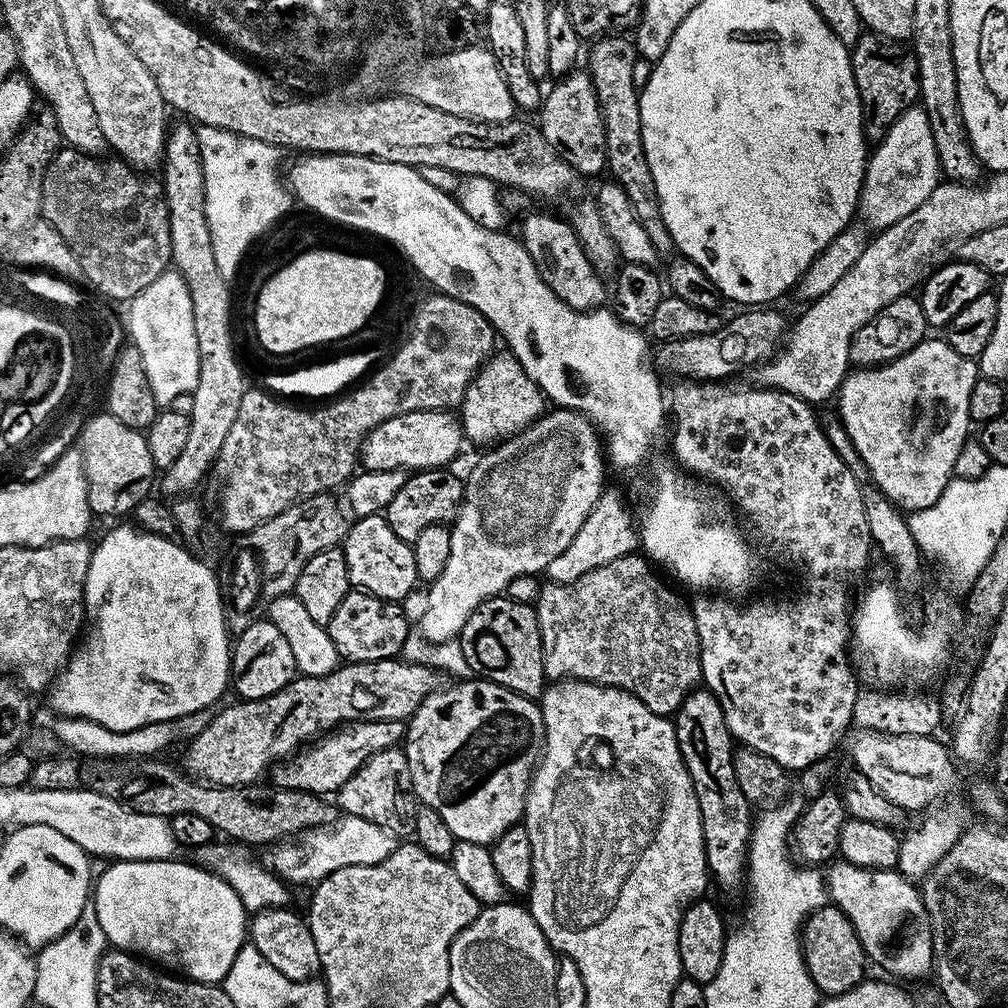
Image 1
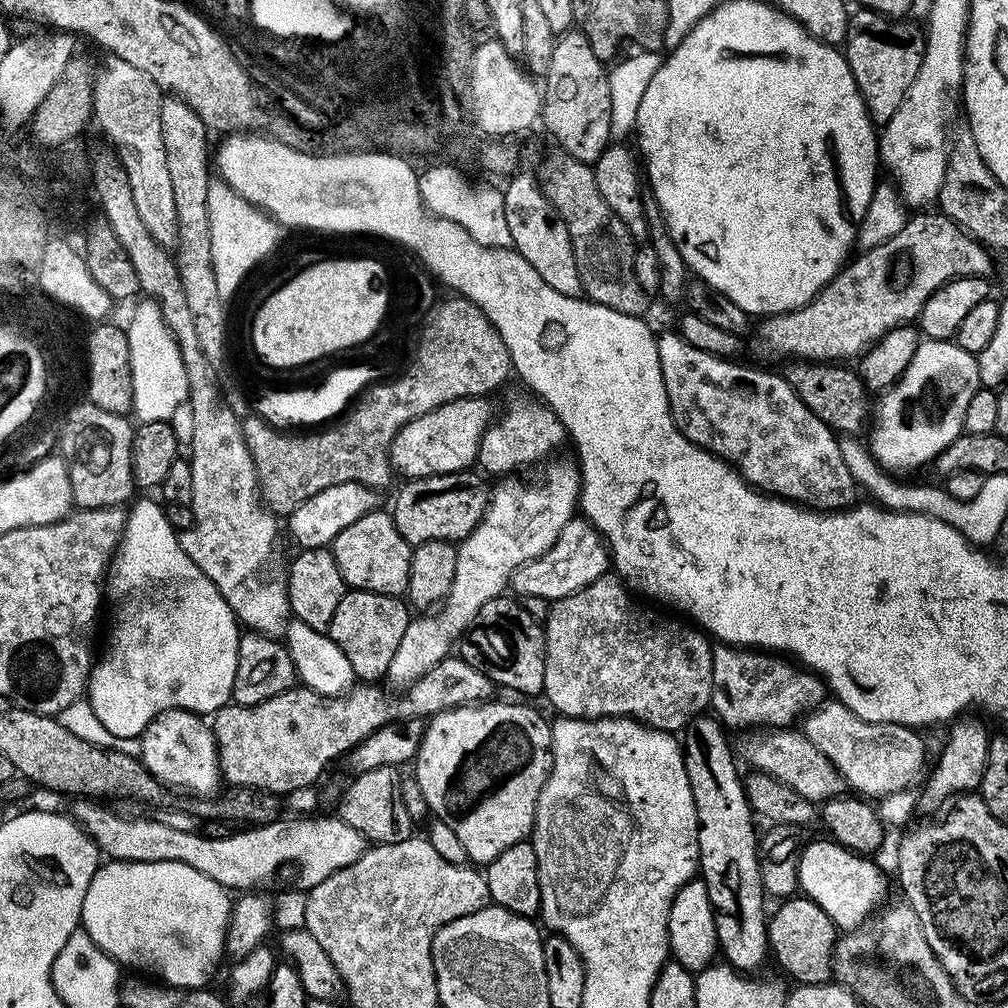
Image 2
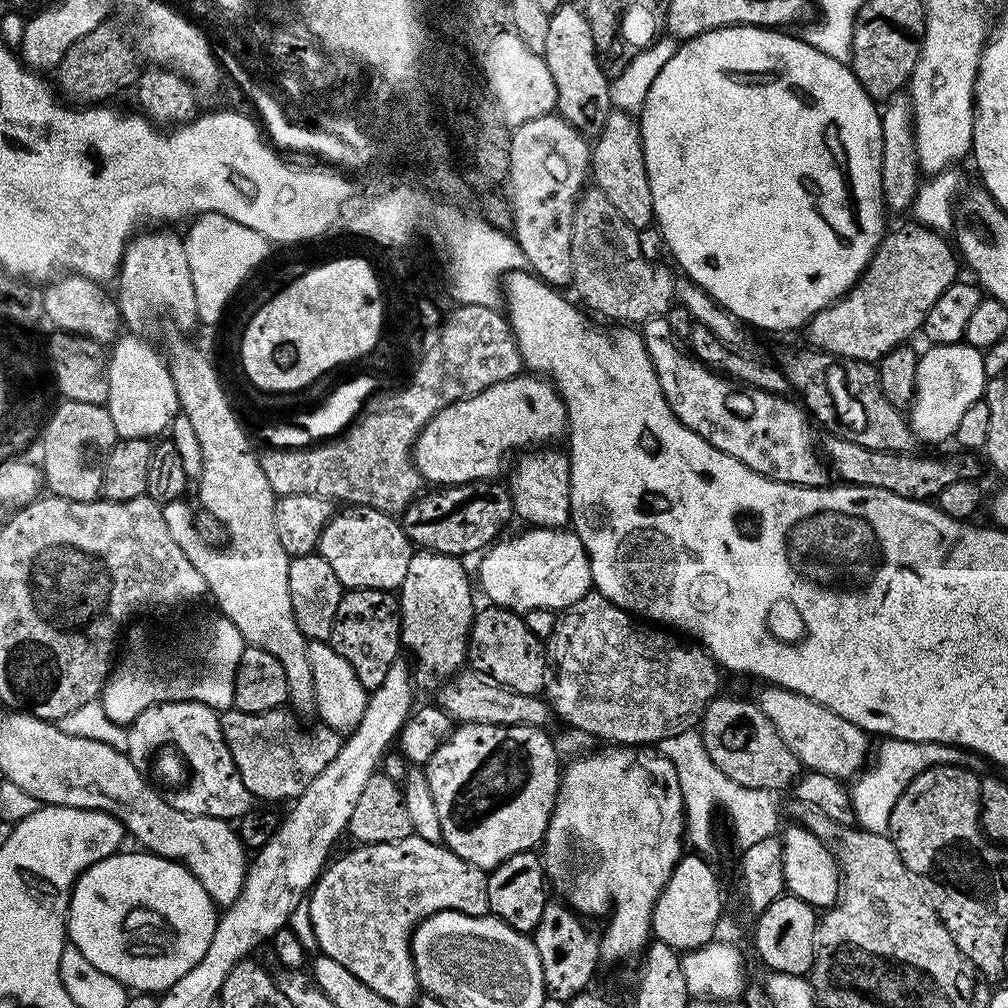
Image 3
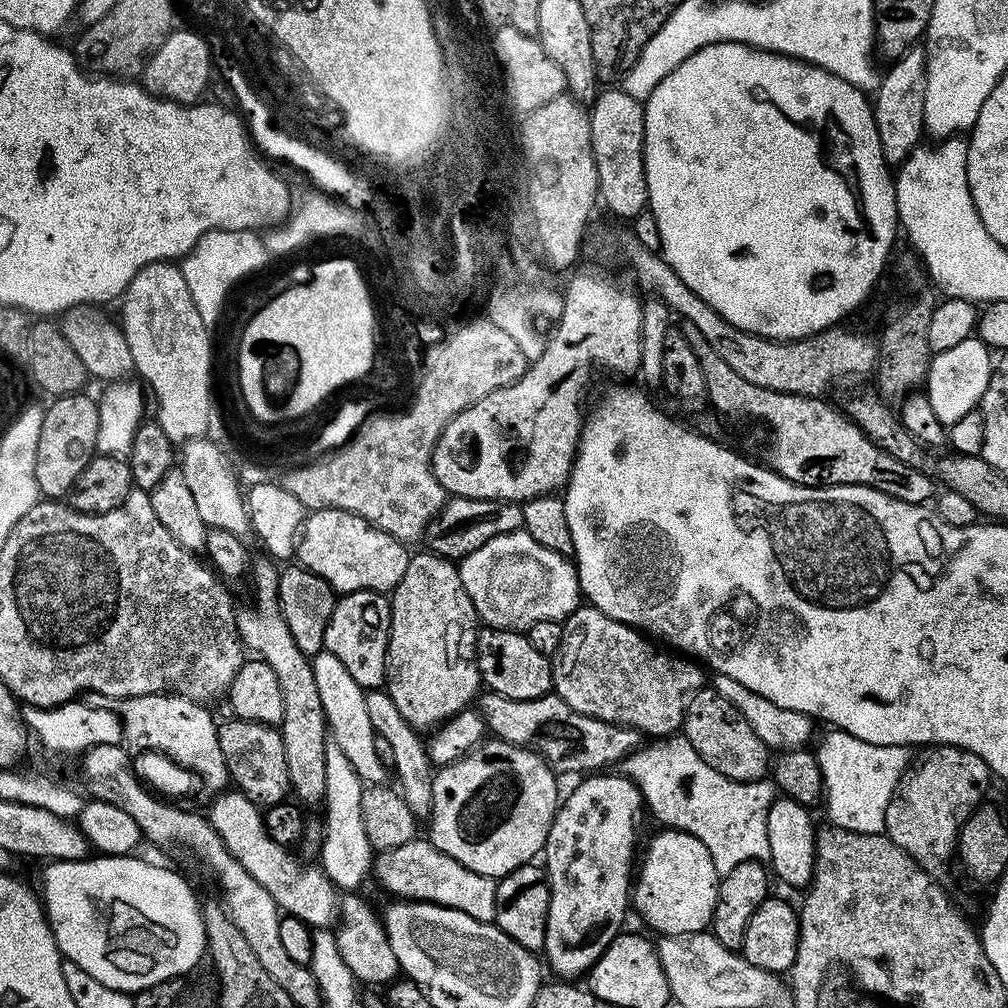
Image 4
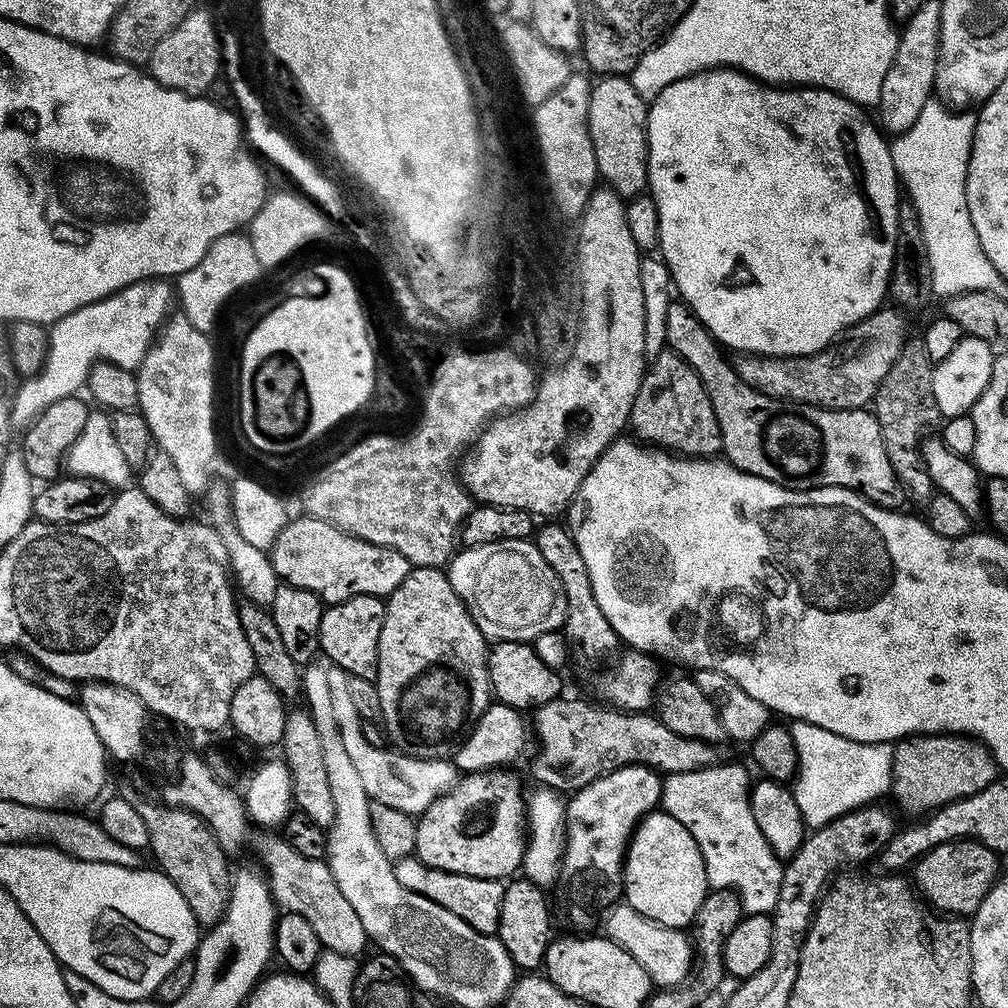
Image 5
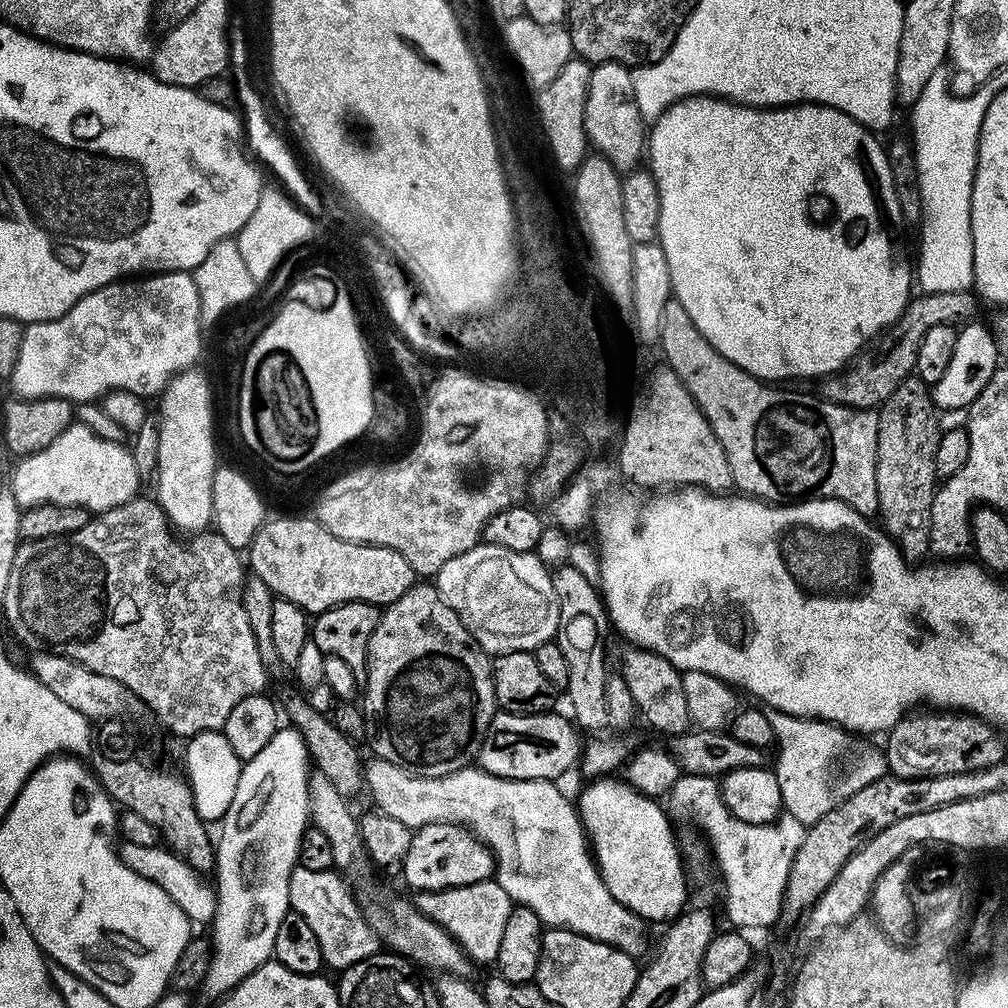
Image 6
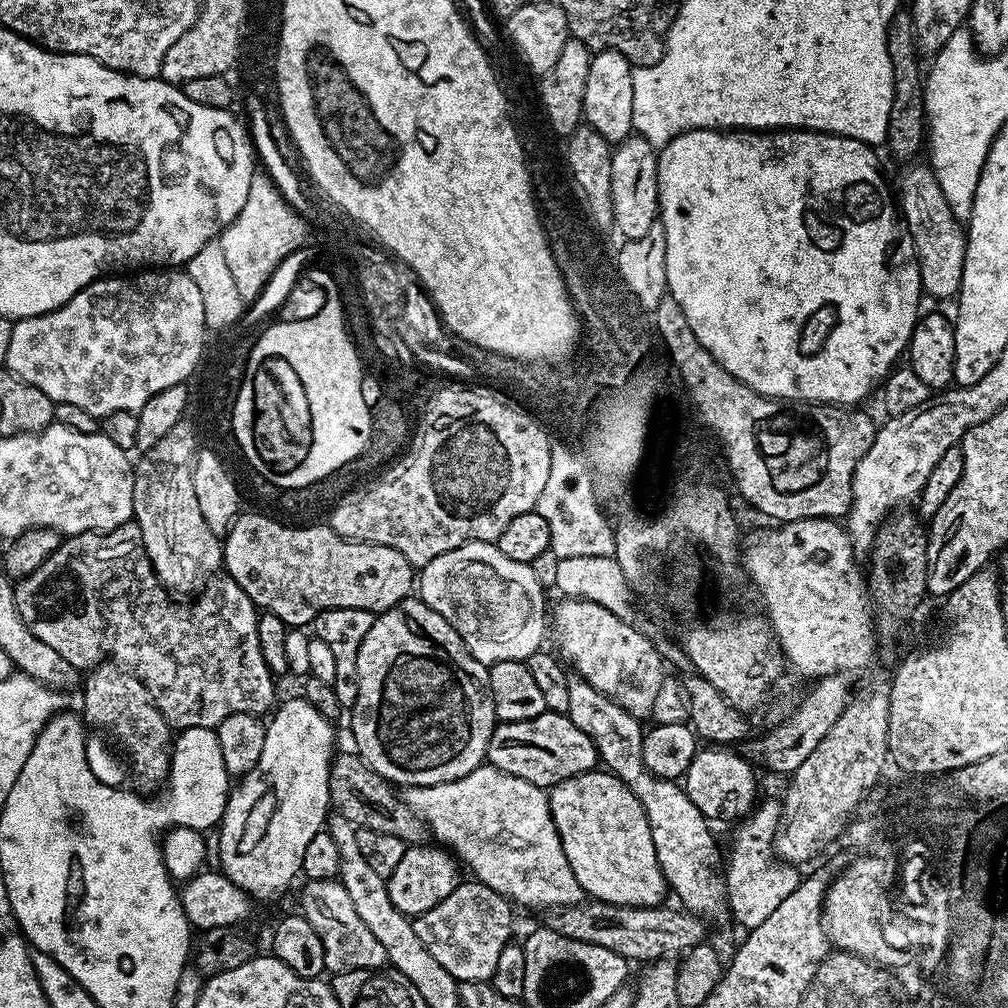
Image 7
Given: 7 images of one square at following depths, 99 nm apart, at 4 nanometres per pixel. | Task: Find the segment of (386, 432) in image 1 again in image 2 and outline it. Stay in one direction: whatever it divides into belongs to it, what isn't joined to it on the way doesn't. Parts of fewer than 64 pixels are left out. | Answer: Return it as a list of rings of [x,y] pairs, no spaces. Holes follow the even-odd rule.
[[[467,396],[446,402],[402,426],[388,451],[388,462],[393,473],[417,480],[434,474],[450,474],[471,469],[477,463],[476,455],[482,434],[494,419],[494,411],[483,396]]]

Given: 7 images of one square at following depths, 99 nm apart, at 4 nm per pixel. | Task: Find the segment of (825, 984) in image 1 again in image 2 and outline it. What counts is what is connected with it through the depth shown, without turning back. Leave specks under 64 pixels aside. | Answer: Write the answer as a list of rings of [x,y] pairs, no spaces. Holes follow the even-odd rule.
[[[788,898],[768,920],[768,946],[771,955],[788,976],[801,984],[826,984],[833,979],[832,955],[836,949],[836,924],[814,901],[807,898]]]

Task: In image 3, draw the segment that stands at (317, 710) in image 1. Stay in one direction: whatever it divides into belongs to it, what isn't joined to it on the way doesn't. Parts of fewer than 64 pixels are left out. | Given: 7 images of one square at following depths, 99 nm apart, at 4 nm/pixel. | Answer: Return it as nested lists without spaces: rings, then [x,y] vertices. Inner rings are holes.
[[[471,666],[461,668],[445,680],[439,685],[436,694],[434,700],[438,707],[453,722],[460,724],[533,724],[535,728],[544,728],[547,720],[554,716],[543,695],[531,696],[518,690],[510,690],[510,686],[502,686],[498,678],[490,678],[490,674],[482,674]],[[233,706],[219,713],[221,732],[234,766],[246,789],[253,792],[257,801],[295,800],[304,793],[305,783],[322,774],[322,770],[326,770],[338,754],[341,733],[327,726],[304,732],[303,726],[295,719],[300,721],[287,707],[271,708],[265,712],[243,712]]]

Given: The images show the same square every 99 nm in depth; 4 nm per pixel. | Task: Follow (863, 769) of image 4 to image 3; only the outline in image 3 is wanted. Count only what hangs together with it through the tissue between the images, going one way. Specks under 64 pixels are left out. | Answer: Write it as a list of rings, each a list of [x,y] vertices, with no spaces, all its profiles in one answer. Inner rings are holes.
[[[883,739],[876,758],[871,764],[853,781],[849,796],[851,798],[852,809],[855,812],[856,824],[866,829],[870,833],[886,834],[889,828],[890,814],[893,812],[894,803],[901,796],[902,791],[909,785],[910,781],[925,772],[928,768],[933,768],[936,765],[958,765],[962,769],[970,769],[971,772],[981,773],[982,766],[985,767],[983,757],[977,755],[976,752],[970,751],[968,748],[959,748],[954,744],[944,743],[928,743],[928,742],[910,742],[909,740],[900,739]]]

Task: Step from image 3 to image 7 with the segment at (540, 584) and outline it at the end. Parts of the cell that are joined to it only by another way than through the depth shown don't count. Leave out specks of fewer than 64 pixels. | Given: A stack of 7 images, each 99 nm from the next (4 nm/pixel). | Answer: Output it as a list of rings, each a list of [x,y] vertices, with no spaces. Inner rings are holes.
[[[472,540],[470,543],[458,546],[446,554],[438,554],[438,558],[434,558],[426,567],[419,569],[418,596],[419,599],[426,602],[426,606],[430,606],[430,610],[438,610],[438,614],[442,614],[456,627],[458,634],[462,638],[462,642],[470,650],[472,657],[478,662],[482,662],[485,666],[491,666],[498,662],[506,662],[507,660],[527,661],[530,654],[541,651],[543,644],[540,643],[544,640],[544,628],[546,632],[550,624],[549,617],[546,615],[546,608],[544,612],[544,596],[546,596],[546,590],[538,582],[535,567],[532,564],[514,562],[514,558],[506,558],[506,554],[502,554],[502,550],[498,550],[495,543],[486,540]]]

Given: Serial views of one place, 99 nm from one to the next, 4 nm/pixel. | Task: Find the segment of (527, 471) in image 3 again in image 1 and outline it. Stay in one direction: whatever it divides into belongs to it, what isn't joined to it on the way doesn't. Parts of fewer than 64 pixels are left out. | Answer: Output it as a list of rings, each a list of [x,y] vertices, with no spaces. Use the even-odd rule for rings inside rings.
[[[507,350],[500,351],[484,361],[484,365],[470,382],[464,401],[458,409],[458,419],[464,427],[465,441],[469,445],[477,444],[480,450],[503,444],[511,436],[516,436],[530,427],[546,411],[544,393],[529,378],[526,370],[522,370],[518,358],[514,358]]]

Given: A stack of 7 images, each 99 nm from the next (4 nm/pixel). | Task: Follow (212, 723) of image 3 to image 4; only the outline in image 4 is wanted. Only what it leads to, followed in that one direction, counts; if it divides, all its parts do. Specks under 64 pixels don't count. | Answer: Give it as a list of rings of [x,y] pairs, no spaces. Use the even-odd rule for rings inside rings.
[[[175,694],[131,696],[119,705],[121,735],[129,756],[135,758],[144,752],[157,751],[167,754],[175,762],[186,766],[212,794],[227,789],[230,782],[225,758],[218,741],[218,724],[214,722],[205,705]]]

